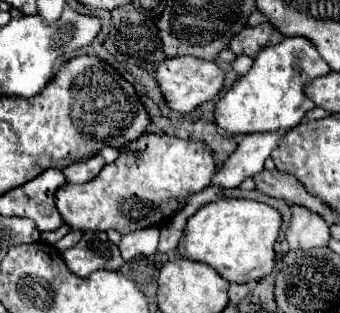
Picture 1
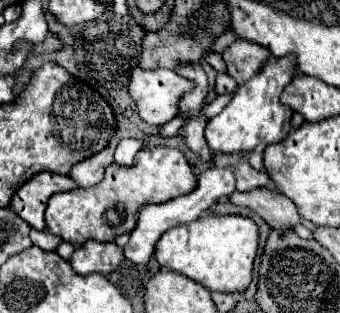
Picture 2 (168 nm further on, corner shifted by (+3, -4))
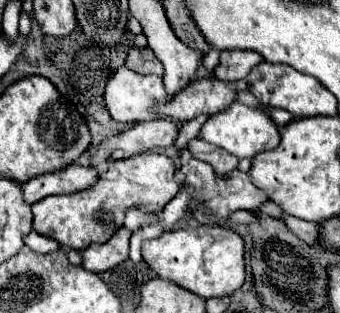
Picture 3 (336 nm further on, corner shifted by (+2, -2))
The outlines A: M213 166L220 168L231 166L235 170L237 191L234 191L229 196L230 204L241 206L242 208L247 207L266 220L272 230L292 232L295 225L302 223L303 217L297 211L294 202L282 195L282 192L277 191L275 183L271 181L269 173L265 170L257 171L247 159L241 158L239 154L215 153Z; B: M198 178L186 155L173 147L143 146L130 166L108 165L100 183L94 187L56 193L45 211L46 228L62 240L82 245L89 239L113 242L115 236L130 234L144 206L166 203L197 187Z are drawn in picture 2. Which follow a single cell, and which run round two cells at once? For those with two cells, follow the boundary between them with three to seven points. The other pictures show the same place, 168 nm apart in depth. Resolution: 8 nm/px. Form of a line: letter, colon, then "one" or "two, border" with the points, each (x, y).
A: two, border (237, 190), (245, 191), (258, 187), (276, 190)
B: one

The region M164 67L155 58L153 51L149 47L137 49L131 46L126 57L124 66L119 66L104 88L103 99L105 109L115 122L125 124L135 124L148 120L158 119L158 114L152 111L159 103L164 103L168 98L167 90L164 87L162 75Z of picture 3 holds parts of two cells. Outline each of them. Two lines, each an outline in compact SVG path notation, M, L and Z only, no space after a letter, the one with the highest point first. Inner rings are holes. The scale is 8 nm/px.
M131 46L124 63L124 67L132 69L135 73L141 75L158 75L162 77L164 67L161 62L155 58L153 51L149 47L137 49L137 46Z
M119 66L104 88L103 99L105 109L115 122L135 124L148 120L158 119L158 114L152 111L159 103L164 103L168 98L162 77L158 75L141 75L128 67Z

